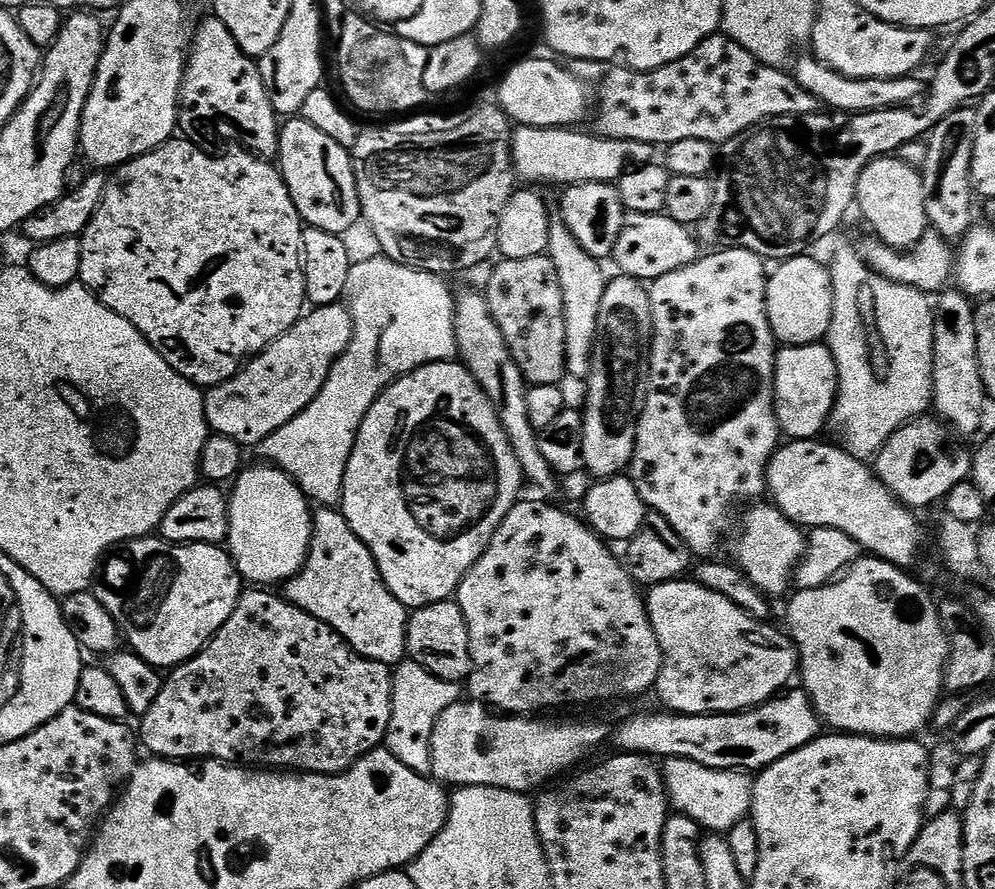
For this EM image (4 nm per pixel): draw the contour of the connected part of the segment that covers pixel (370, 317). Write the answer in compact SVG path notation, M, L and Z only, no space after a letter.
M383 254L375 255L376 256L370 257L369 260L357 259L350 270L350 278L346 278L346 286L348 287L350 297L352 296L352 304L350 303L350 311L352 313L352 340L348 343L348 349L334 362L334 366L326 378L326 382L322 386L322 390L314 398L314 402L310 402L310 406L306 406L306 410L299 412L290 422L286 422L286 426L282 426L277 432L270 434L270 438L266 438L258 445L258 452L260 452L259 459L261 461L281 468L291 480L296 482L305 496L308 497L309 501L315 502L320 506L339 505L342 494L344 493L346 462L350 462L350 454L354 450L354 442L358 438L358 430L362 426L362 422L366 418L370 406L374 406L374 402L380 396L381 392L383 392L392 381L400 379L401 376L412 372L415 368L423 368L426 364L452 362L455 361L458 356L456 346L456 296L454 292L448 289L448 284L444 281L447 279L445 279L443 275L435 272L423 272L417 268L399 264Z

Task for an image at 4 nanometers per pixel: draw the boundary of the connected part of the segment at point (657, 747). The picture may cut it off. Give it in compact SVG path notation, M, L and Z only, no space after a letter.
M800 686L785 690L746 712L682 716L667 710L659 711L653 716L636 716L626 721L617 732L613 731L610 736L610 744L616 747L613 749L620 754L693 760L707 768L756 774L786 754L806 746L822 732L822 721L816 715L816 707Z

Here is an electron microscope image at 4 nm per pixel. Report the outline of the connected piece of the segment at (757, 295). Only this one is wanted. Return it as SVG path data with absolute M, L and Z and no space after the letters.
M745 248L709 252L674 274L662 274L648 288L652 311L650 379L630 465L645 509L662 514L696 558L715 553L712 551L719 546L739 504L759 501L760 495L765 495L768 464L782 443L782 429L776 420L778 341L766 310L769 273L764 272L765 261Z

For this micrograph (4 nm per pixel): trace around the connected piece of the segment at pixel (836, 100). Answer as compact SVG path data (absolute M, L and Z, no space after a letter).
M805 54L800 61L795 61L794 75L798 86L810 94L814 94L825 109L835 110L840 114L855 114L857 112L873 112L883 108L898 108L905 104L919 101L925 95L926 84L915 75L889 80L855 80L849 76L838 74L832 68L827 68L820 60L811 54Z

